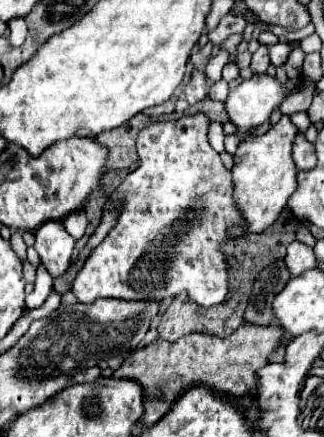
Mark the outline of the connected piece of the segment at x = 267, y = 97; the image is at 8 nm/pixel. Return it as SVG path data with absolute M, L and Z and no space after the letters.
M254 75L250 81L242 81L236 89L230 89L228 91L228 97L224 101L224 107L226 107L226 113L228 113L228 119L230 123L236 125L236 137L240 141L246 141L252 137L252 131L256 127L260 127L264 121L270 119L270 113L274 107L278 107L292 91L296 91L300 87L300 79L290 79L288 81L288 89L284 89L276 77L270 77L270 75Z

